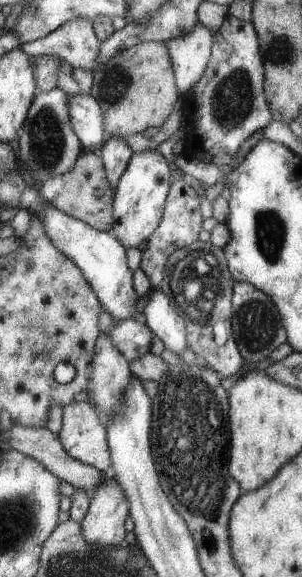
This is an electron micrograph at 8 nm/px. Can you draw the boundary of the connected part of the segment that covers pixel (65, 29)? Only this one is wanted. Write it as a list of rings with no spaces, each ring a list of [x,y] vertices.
[[[83,17],[72,18],[40,39],[19,46],[26,55],[53,55],[63,62],[88,71],[93,70],[99,41],[92,21]]]

